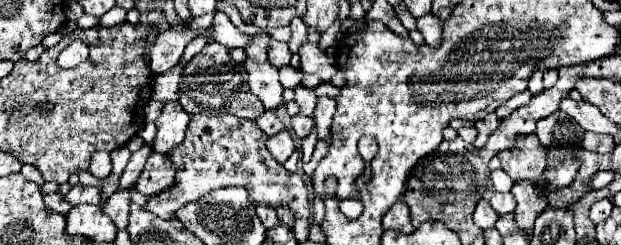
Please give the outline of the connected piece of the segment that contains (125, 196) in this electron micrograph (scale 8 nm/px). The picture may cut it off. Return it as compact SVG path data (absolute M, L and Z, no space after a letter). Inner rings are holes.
M131 186L131 188L119 188L107 202L105 202L105 206L103 206L103 212L119 226L119 228L127 228L127 218L129 218L129 204L131 204L131 190L133 190L135 186Z

